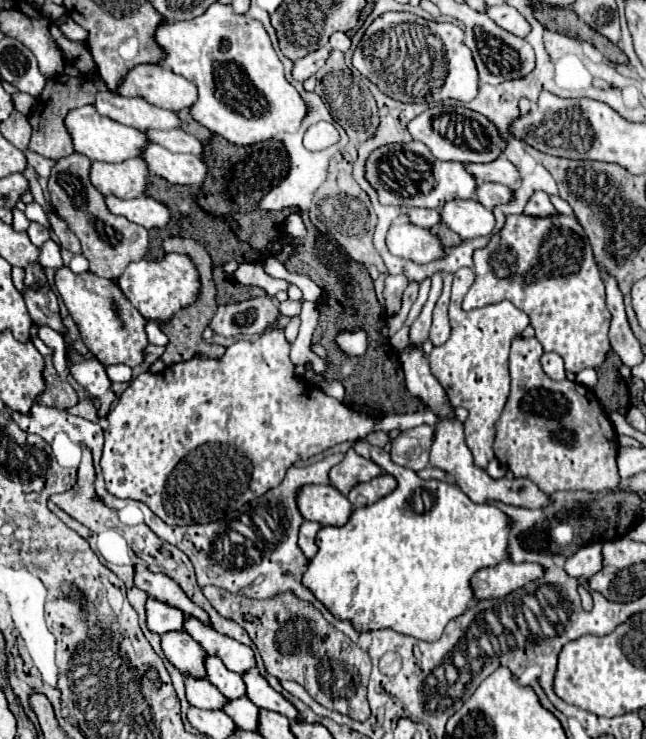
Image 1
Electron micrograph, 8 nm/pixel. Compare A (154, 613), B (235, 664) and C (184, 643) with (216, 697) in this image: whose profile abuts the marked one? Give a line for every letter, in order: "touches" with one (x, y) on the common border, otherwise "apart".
A: apart
B: apart
C: touches (196, 676)

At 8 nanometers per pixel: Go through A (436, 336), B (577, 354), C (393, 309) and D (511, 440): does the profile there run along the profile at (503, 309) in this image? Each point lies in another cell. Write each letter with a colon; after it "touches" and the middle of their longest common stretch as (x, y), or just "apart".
A: touches (448, 313)
B: touches (493, 303)
C: apart
D: touches (507, 397)

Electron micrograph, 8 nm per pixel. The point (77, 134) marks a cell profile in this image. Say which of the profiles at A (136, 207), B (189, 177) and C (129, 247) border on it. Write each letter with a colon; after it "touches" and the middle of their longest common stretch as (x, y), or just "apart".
A: apart
B: touches (141, 147)
C: touches (83, 155)

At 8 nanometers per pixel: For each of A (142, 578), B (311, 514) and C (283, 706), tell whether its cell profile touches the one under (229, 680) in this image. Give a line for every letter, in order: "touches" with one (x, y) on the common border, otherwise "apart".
A: apart
B: apart
C: touches (244, 685)

